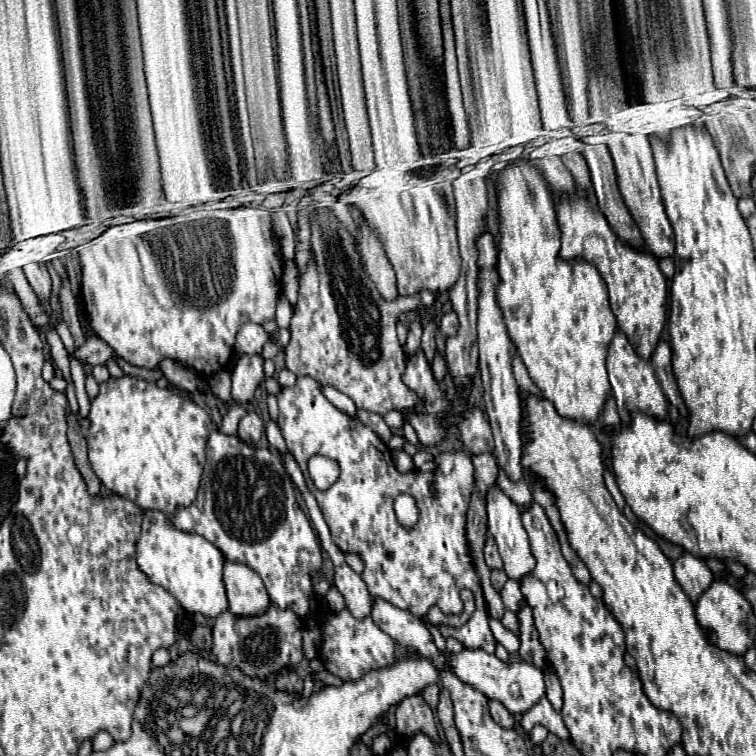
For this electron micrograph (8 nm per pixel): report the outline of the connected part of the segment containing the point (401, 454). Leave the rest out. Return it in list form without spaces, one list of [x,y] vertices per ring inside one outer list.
[[[395,449],[395,451],[393,451],[393,461],[395,461],[395,467],[397,467],[401,473],[407,473],[407,471],[413,471],[413,469],[415,469],[413,457],[407,455],[403,449]]]

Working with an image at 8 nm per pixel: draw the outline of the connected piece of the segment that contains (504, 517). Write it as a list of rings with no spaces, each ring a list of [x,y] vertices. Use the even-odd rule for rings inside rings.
[[[499,485],[489,487],[485,501],[487,501],[487,531],[493,535],[497,547],[499,547],[499,553],[501,553],[501,559],[503,559],[503,569],[511,579],[519,581],[535,565],[531,549],[529,549],[529,537],[527,537],[527,533],[521,525],[519,507],[501,491]]]

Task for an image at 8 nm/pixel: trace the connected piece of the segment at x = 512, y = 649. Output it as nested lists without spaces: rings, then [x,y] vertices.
[[[489,617],[489,627],[491,627],[495,639],[497,639],[509,653],[517,653],[517,651],[519,651],[519,637],[513,635],[509,629],[505,629],[497,619]]]

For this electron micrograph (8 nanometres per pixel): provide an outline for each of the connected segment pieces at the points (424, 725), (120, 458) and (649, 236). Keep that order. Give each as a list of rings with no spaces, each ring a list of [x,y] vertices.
[[[421,693],[415,697],[407,697],[397,705],[397,731],[405,737],[415,737],[417,733],[427,735],[435,745],[441,743],[441,735],[433,713],[425,701],[421,701]]]
[[[111,377],[99,385],[99,395],[91,401],[89,419],[89,461],[109,491],[133,501],[141,509],[159,509],[167,517],[171,517],[179,505],[193,503],[205,465],[207,437],[213,429],[213,423],[203,407],[199,407],[193,399],[179,395],[175,389],[157,387],[153,381],[137,377]]]
[[[605,133],[605,135],[591,135],[591,137],[581,137],[583,143],[607,143],[611,157],[615,159],[615,169],[617,169],[617,183],[623,195],[623,201],[627,209],[633,213],[633,219],[637,221],[647,249],[657,255],[657,257],[671,257],[675,249],[673,241],[673,229],[665,213],[665,205],[661,199],[661,189],[657,183],[655,175],[655,161],[651,153],[649,139],[643,135],[629,135],[629,133]]]

